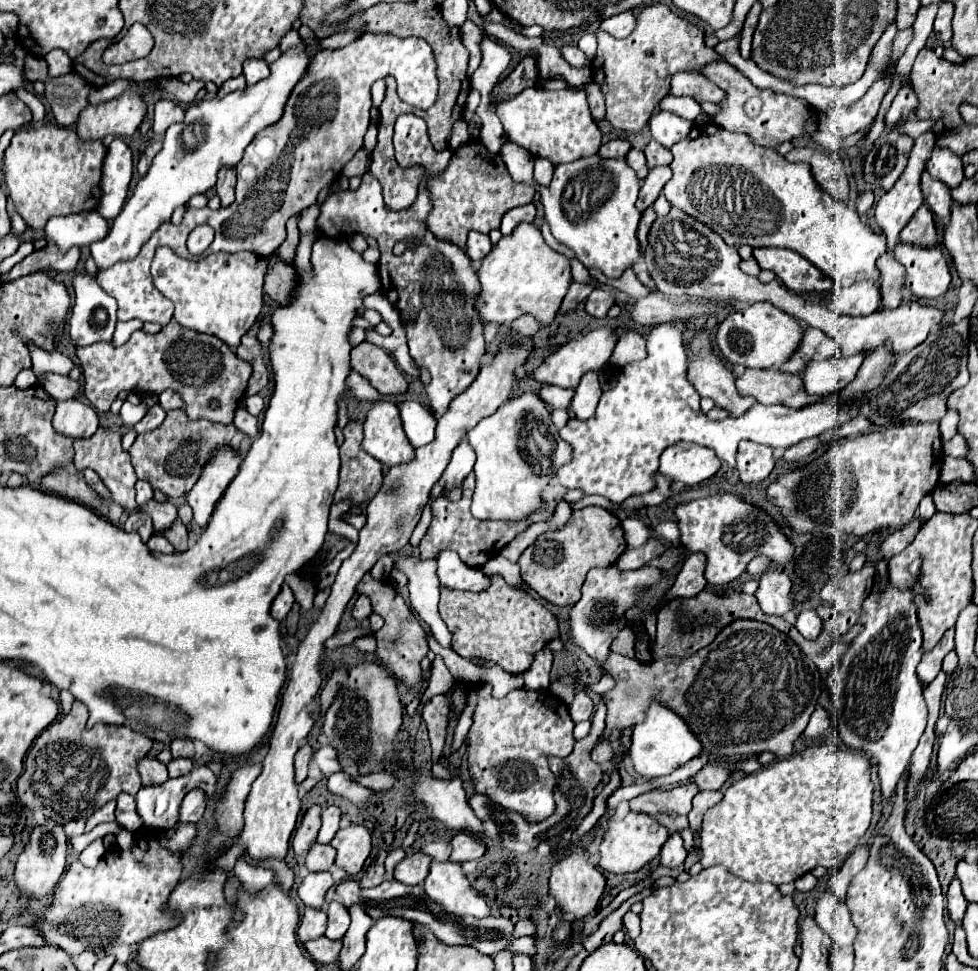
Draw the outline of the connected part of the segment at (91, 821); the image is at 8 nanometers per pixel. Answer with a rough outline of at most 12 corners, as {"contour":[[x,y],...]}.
{"contour":[[115,801],[105,803],[89,819],[85,831],[115,821]]}

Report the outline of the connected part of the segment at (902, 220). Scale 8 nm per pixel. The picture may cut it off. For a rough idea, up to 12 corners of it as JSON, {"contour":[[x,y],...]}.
{"contour":[[935,135],[915,139],[899,181],[875,207],[887,245],[923,203],[919,187]]}

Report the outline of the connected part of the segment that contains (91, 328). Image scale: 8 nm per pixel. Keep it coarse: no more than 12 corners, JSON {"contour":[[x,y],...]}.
{"contour":[[89,273],[73,277],[71,343],[111,341],[117,301]]}

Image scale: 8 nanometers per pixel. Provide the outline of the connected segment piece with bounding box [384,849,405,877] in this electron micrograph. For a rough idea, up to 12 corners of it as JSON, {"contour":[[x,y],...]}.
{"contour":[[403,849],[389,851],[384,865],[386,877],[393,877],[393,869],[405,857]]}

